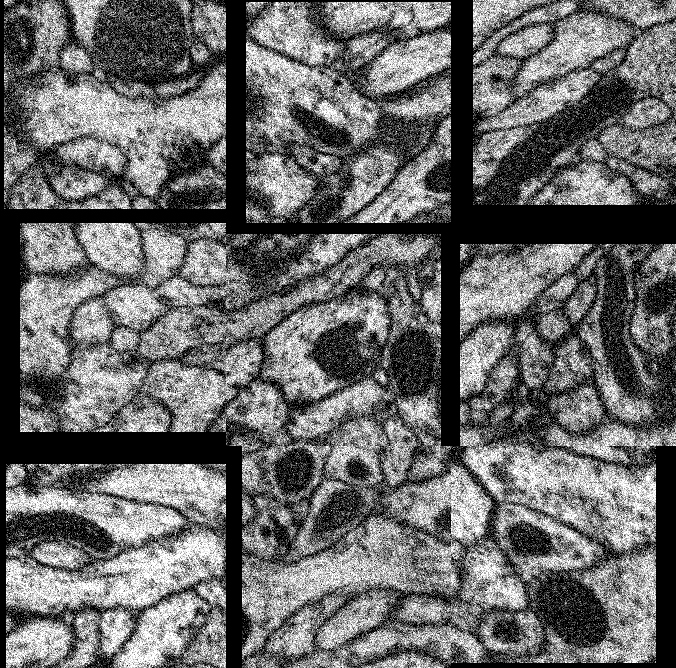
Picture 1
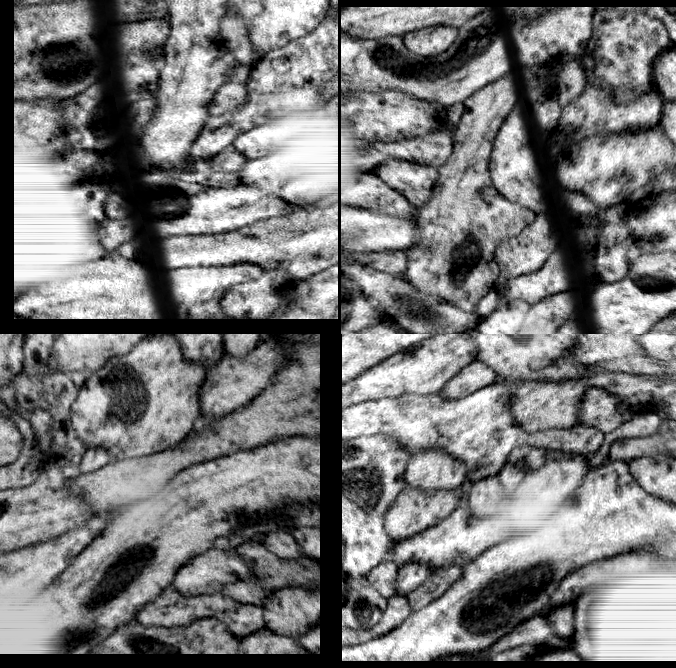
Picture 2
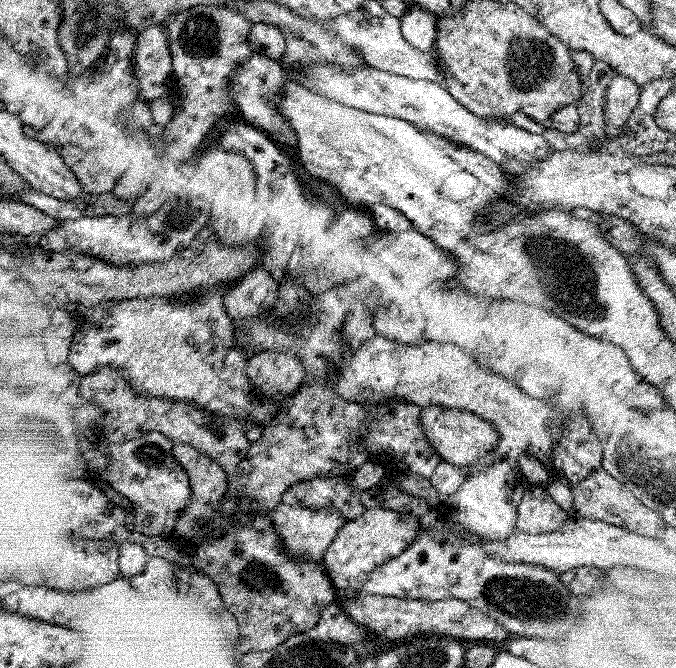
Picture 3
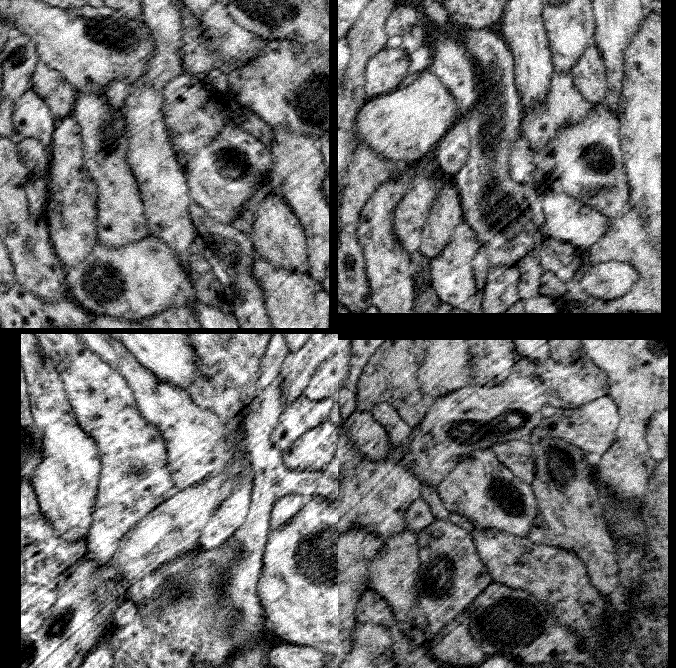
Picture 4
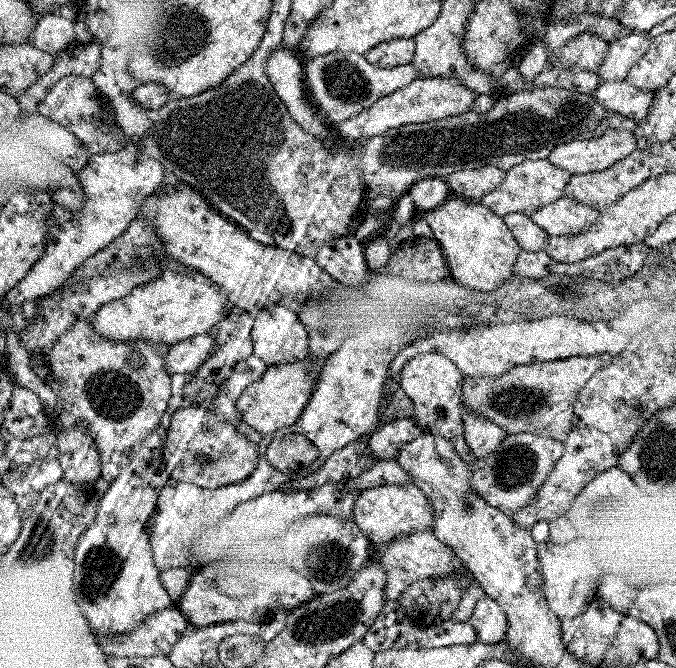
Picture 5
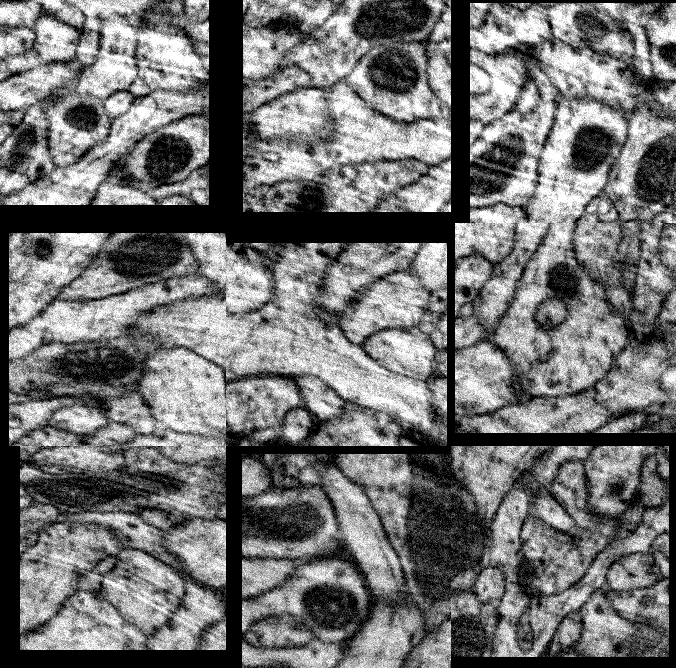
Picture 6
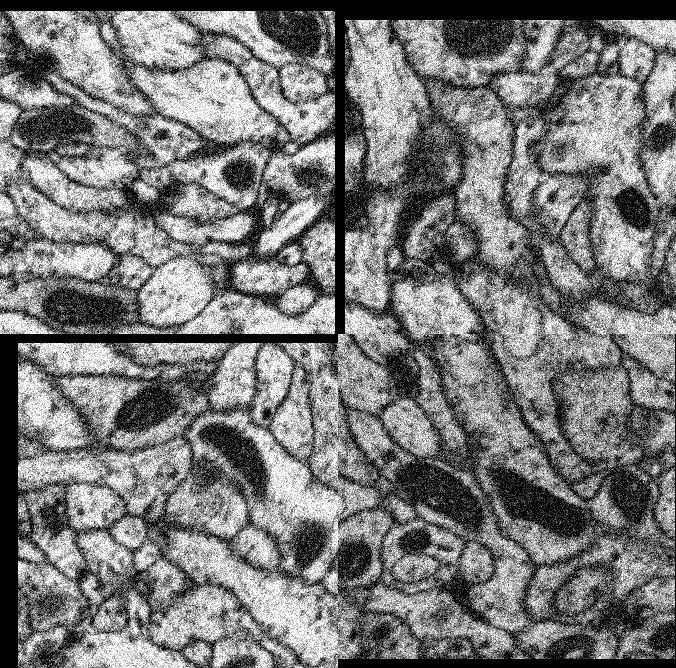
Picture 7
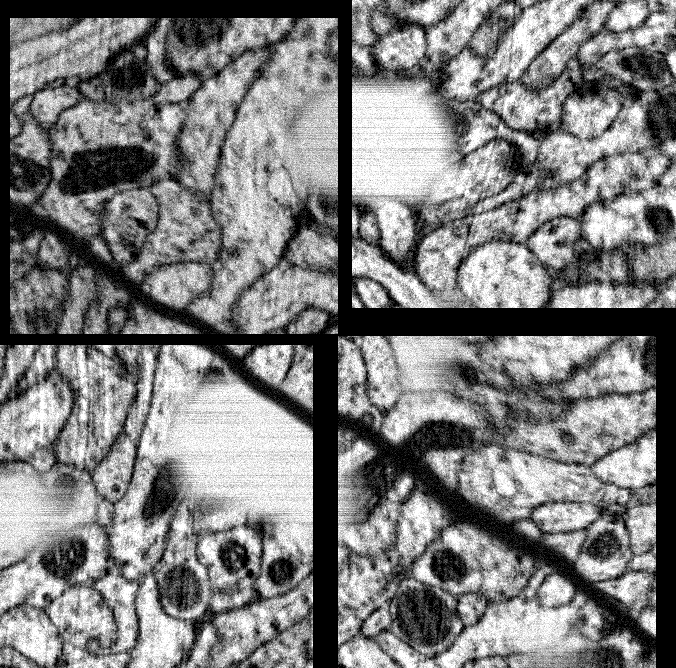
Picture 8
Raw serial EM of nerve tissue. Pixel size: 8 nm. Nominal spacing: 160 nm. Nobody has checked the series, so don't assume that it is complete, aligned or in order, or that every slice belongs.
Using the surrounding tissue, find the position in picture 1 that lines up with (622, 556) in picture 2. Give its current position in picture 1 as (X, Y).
(152, 86)

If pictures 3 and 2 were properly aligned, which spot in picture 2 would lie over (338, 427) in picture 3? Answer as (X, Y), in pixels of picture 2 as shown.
(382, 99)

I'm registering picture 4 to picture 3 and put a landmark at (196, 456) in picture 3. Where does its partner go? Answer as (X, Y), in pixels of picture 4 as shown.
(520, 464)

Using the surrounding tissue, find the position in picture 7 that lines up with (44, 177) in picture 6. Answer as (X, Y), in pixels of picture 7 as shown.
(64, 469)

